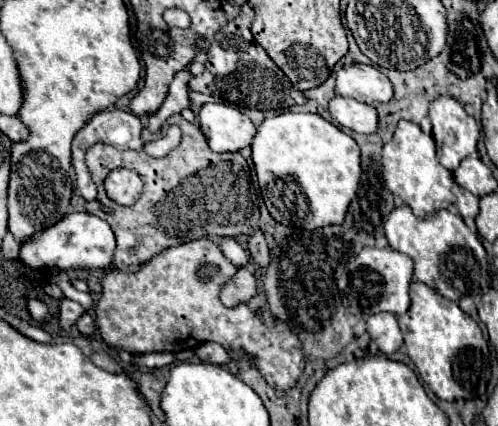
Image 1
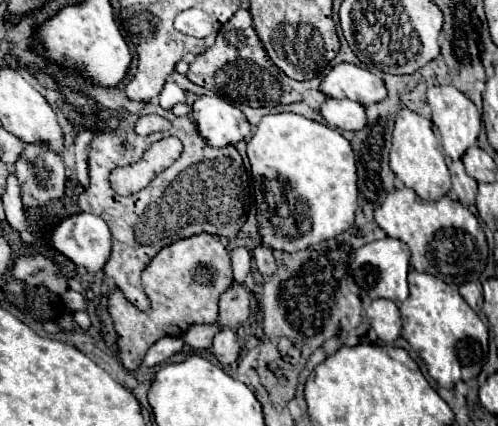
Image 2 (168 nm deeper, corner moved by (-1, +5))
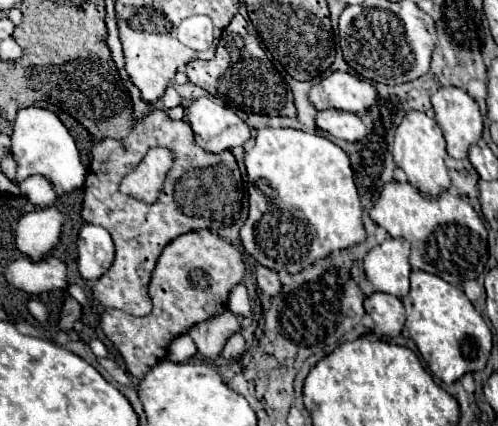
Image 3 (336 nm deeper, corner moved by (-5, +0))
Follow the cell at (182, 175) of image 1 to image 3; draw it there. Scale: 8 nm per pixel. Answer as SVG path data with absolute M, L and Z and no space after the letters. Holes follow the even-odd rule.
M155 109L141 119L125 139L105 139L97 143L85 181L81 215L87 223L101 225L111 233L115 241L115 261L91 287L93 297L105 309L123 309L137 317L149 315L151 299L147 295L147 285L163 247L189 231L211 229L217 233L217 229L233 225L239 219L243 195L241 173L231 151L219 155L203 151L195 143L189 123L171 121L161 109ZM151 147L167 147L175 157L159 201L155 205L145 205L119 193L119 183L137 167Z

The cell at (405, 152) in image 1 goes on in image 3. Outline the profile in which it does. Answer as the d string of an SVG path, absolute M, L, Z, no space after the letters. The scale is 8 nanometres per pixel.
M409 111L401 125L395 131L395 143L393 143L393 157L395 163L405 171L407 181L415 185L423 195L435 197L441 191L447 191L451 185L447 167L445 167L445 139L435 119L427 117L423 111Z

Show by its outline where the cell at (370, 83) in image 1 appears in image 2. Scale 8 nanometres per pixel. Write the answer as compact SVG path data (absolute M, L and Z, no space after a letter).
M339 64L321 82L321 90L329 98L349 98L369 106L387 98L385 82L365 66Z

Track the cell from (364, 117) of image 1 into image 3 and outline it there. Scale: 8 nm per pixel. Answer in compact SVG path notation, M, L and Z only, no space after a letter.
M327 109L317 113L315 123L321 131L327 131L329 135L355 143L365 137L365 125L363 121L349 111L337 111L337 109Z

